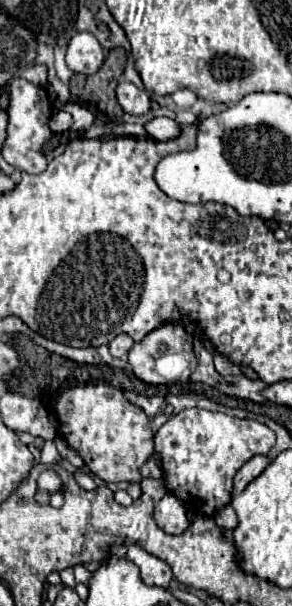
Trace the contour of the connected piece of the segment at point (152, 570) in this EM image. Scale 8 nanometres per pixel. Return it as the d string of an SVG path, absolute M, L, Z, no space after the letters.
M129 546L127 550L127 560L137 564L139 570L141 570L141 580L147 584L147 586L161 586L161 588L167 588L173 574L171 574L171 568L167 562L159 560L157 556L141 550L139 546Z

